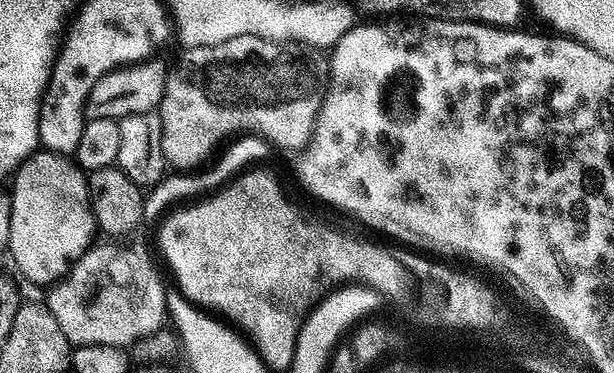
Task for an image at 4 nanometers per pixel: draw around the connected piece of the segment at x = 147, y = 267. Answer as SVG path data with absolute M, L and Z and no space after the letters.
M94 244L69 267L64 278L48 287L47 305L74 347L111 344L129 348L166 325L166 289L156 268L139 251Z

